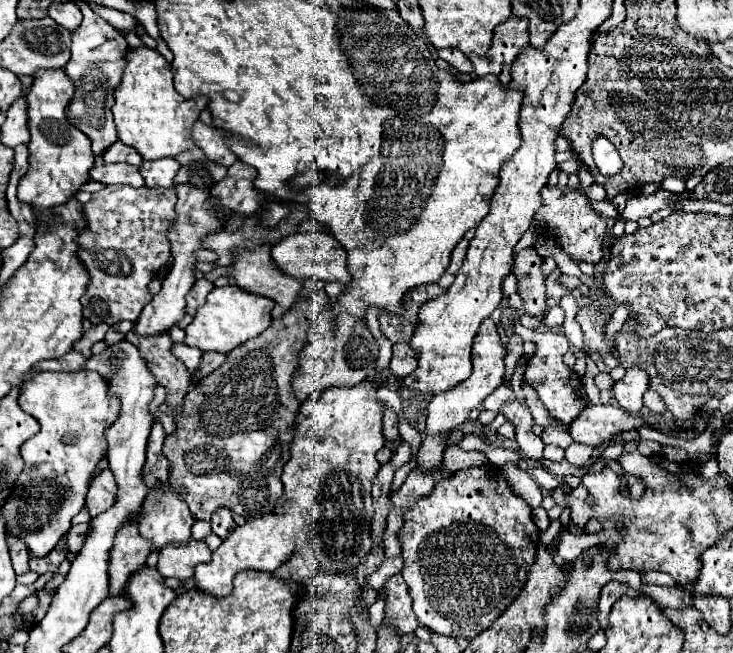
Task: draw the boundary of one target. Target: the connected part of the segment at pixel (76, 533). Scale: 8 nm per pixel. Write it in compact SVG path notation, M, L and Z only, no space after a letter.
M79 524L79 526L73 526L67 536L65 536L65 542L67 542L67 550L69 554L77 554L77 550L83 546L83 538L87 534L87 528L89 524Z

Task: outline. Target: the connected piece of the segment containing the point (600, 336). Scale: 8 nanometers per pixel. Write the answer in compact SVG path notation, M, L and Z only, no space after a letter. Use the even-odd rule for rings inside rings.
M591 302L589 306L581 308L575 316L579 322L583 334L585 334L585 346L593 352L611 352L611 342L605 338L605 328L611 320L611 314L605 312L603 306L597 302Z

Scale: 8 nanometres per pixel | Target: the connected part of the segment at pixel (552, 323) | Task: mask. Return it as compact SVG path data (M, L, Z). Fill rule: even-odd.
M555 306L549 310L546 317L544 318L543 323L547 327L556 327L561 326L564 321L564 314L562 313L562 308L559 306Z

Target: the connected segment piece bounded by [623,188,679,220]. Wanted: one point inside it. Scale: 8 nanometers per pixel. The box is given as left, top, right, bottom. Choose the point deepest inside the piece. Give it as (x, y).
(637, 206)

